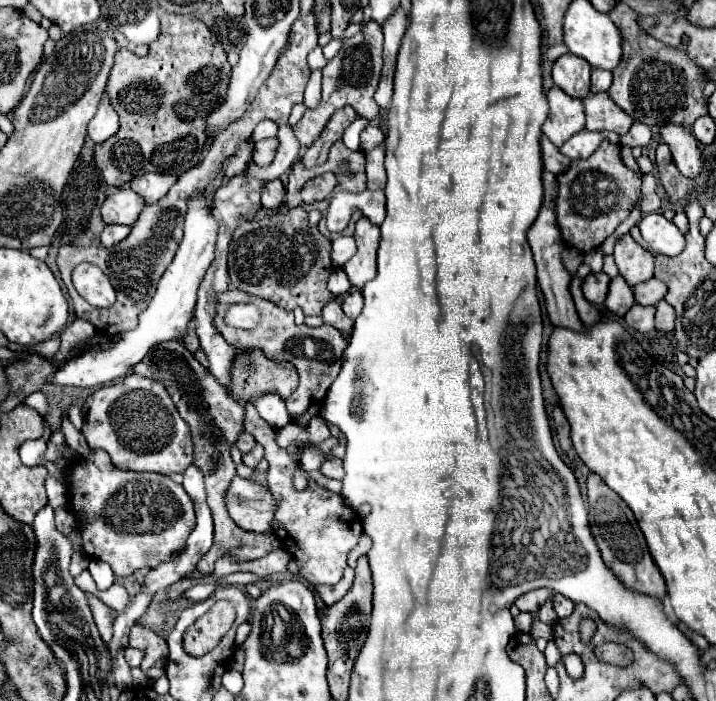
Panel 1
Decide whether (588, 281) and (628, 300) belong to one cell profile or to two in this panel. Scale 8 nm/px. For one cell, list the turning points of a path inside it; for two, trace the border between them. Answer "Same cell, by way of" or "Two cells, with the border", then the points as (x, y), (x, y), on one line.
Two cells, with the border (602, 308), (602, 305), (605, 303), (607, 297), (610, 281), (612, 279)

